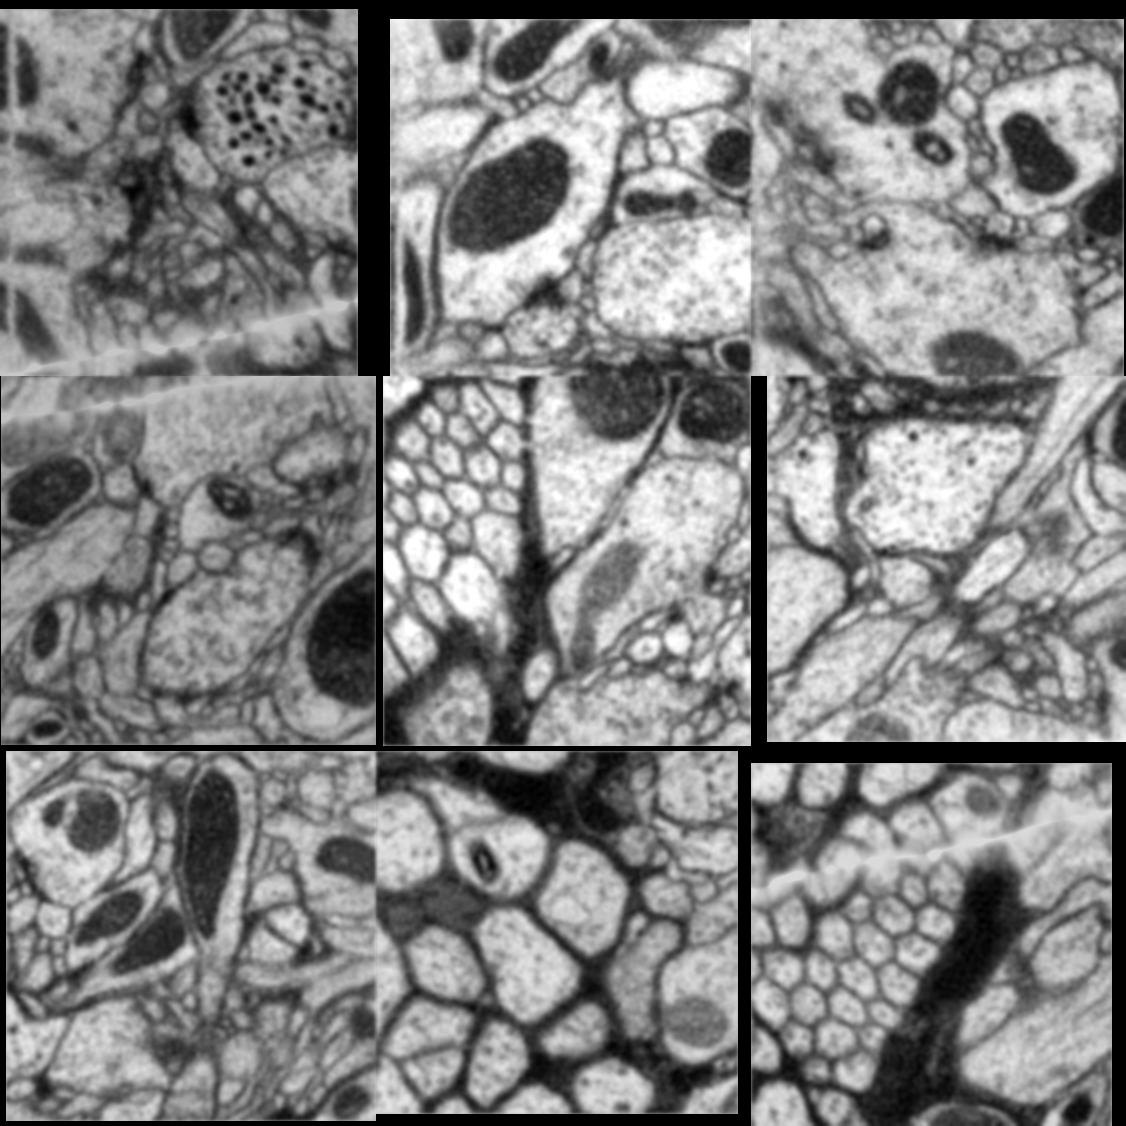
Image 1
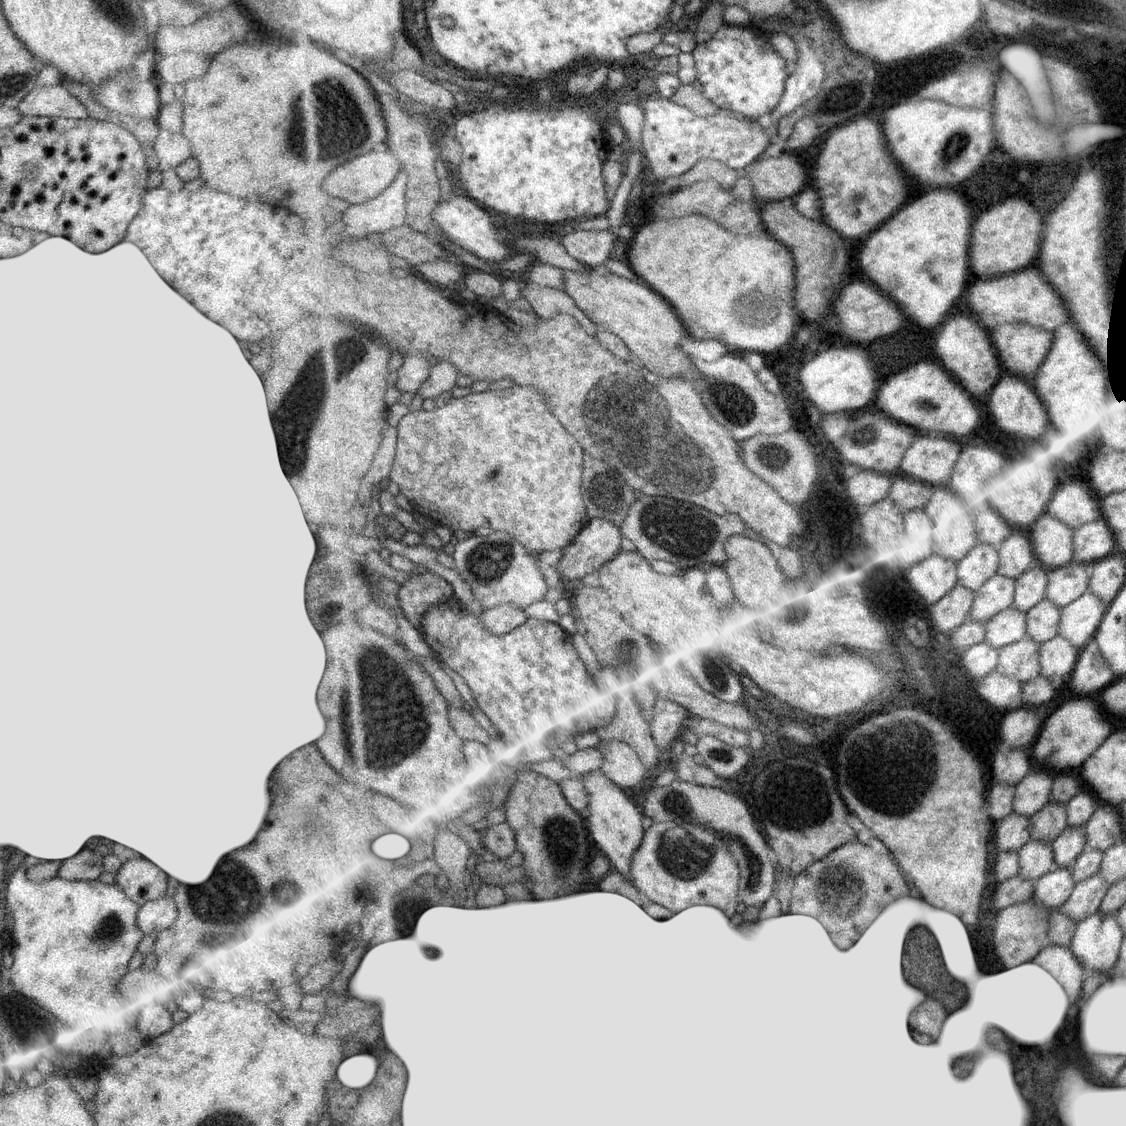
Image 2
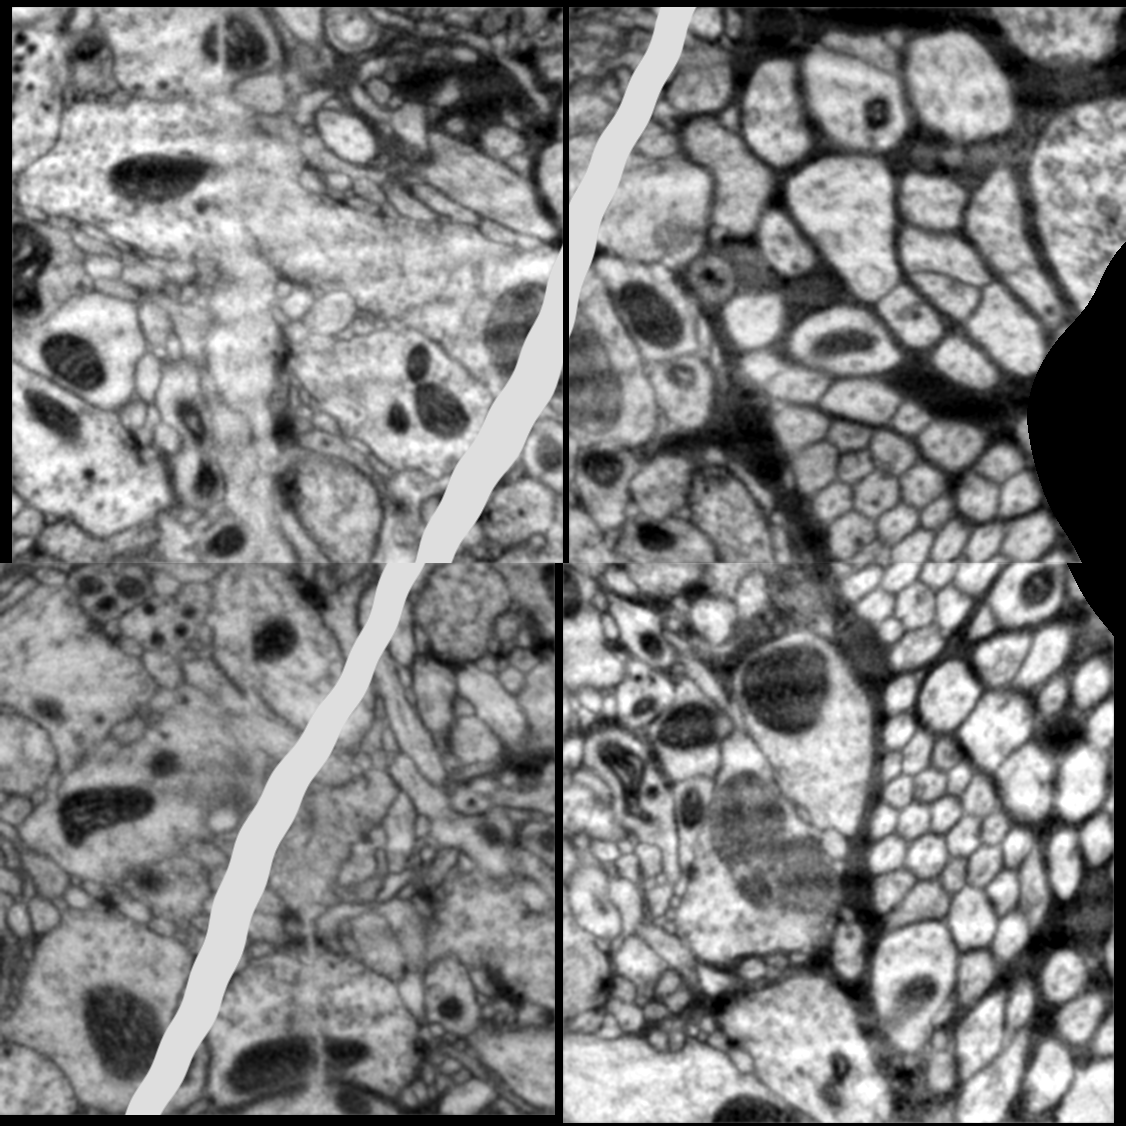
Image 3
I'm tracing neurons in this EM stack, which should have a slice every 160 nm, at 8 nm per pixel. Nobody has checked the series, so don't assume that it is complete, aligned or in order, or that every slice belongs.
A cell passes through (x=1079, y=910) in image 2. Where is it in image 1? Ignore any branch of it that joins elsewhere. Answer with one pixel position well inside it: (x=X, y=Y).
(x=431, y=511)

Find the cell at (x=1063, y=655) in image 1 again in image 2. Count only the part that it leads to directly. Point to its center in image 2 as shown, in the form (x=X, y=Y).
(x=411, y=376)

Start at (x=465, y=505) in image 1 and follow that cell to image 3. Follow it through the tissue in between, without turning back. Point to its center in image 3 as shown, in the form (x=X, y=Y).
(x=927, y=858)

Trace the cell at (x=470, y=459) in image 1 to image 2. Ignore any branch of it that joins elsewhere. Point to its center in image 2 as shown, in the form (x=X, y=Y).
(x=1037, y=859)

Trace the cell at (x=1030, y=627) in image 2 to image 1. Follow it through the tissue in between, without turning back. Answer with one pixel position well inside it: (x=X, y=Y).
(x=807, y=1005)

